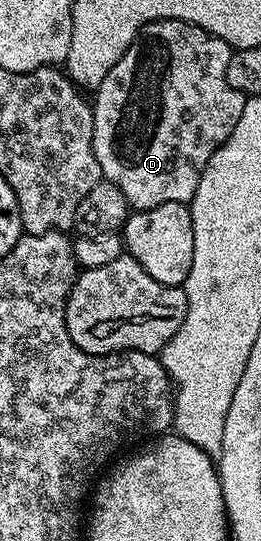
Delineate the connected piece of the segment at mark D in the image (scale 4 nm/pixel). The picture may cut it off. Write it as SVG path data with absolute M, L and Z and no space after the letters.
M158 19L147 23L105 81L94 88L93 153L101 165L103 179L125 193L128 208L148 211L169 201L190 204L197 193L201 173L213 153L241 121L245 95L231 88L226 69L233 48L221 37L180 19Z

